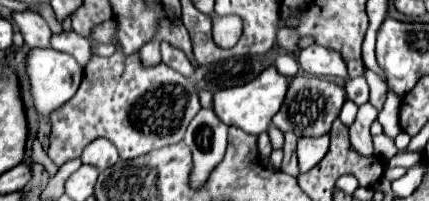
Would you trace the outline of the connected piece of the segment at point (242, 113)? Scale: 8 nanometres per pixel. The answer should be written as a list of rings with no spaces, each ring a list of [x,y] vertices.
[[[269,66],[267,70],[263,70],[249,84],[243,84],[243,86],[237,86],[237,88],[217,90],[213,94],[213,112],[227,126],[237,126],[237,128],[241,128],[241,130],[245,130],[249,134],[261,134],[261,132],[267,130],[267,126],[271,124],[271,118],[281,108],[281,102],[285,98],[287,86],[289,86],[289,78],[279,74],[275,70],[275,66]]]

